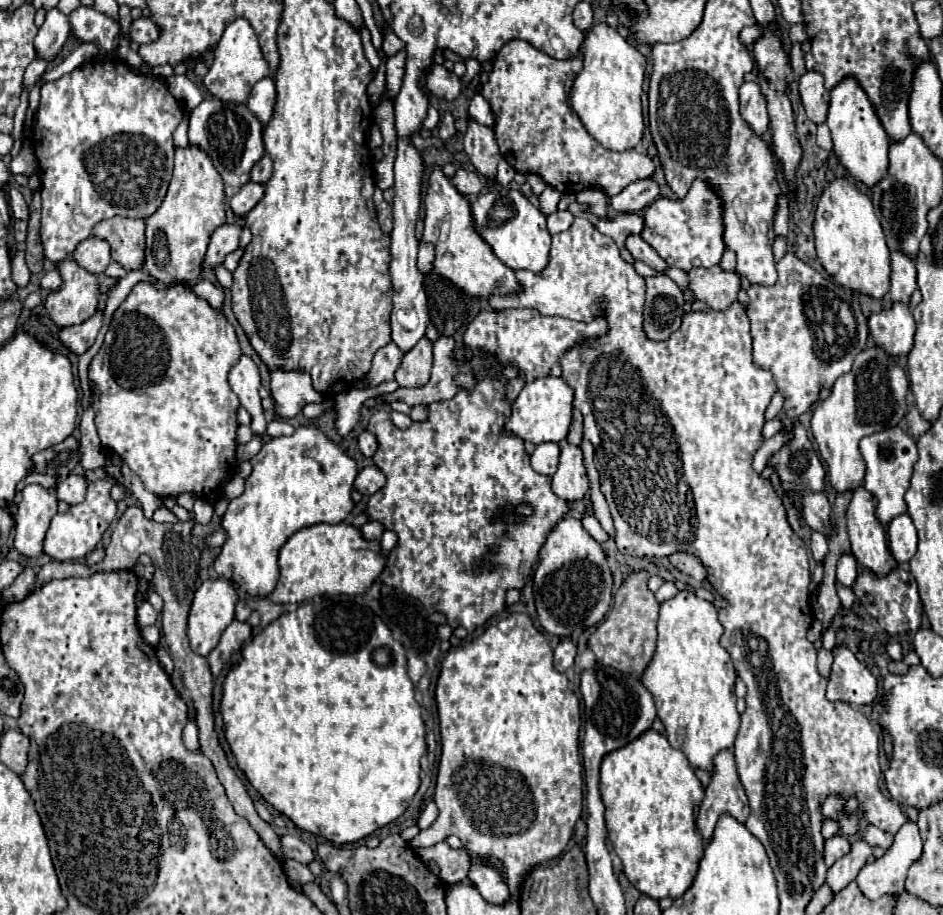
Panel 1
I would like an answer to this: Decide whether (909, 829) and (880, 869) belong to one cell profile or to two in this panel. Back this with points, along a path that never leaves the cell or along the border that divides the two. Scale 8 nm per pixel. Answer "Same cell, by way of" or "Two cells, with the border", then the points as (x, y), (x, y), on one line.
Same cell, by way of (902, 853)

